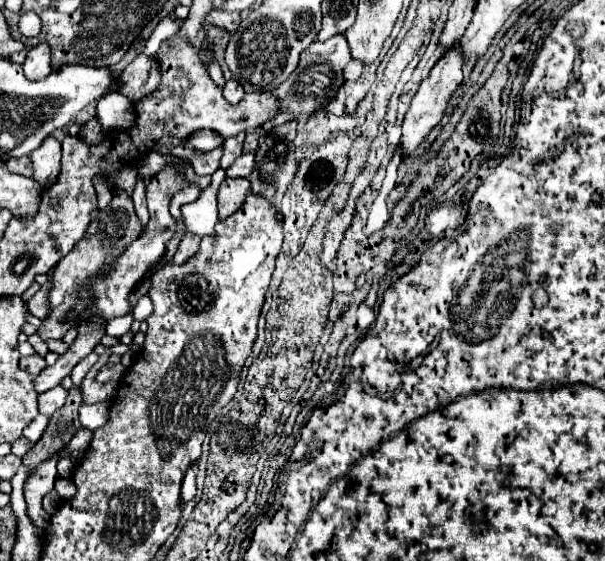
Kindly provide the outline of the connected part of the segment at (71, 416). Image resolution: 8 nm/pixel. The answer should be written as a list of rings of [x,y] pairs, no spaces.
[[[71,387],[65,405],[49,417],[49,425],[47,425],[43,437],[25,453],[25,457],[23,457],[25,467],[29,467],[33,471],[39,463],[55,457],[65,447],[65,443],[69,443],[73,439],[73,435],[81,427],[79,417],[77,417],[77,409],[81,403],[83,403],[81,389]]]

